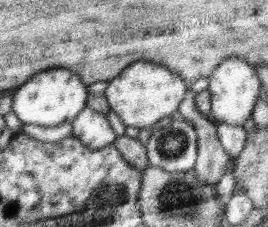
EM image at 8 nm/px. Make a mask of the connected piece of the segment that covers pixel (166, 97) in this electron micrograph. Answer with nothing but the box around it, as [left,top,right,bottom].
[104,62,186,129]

